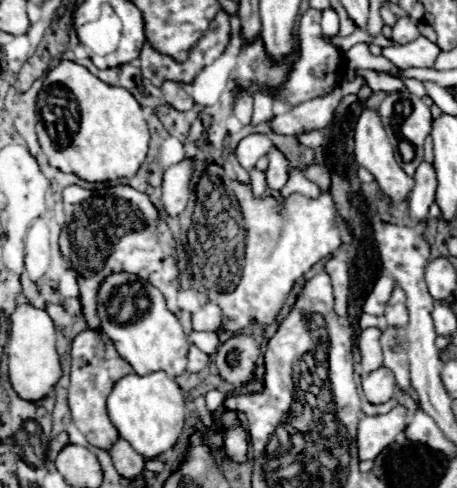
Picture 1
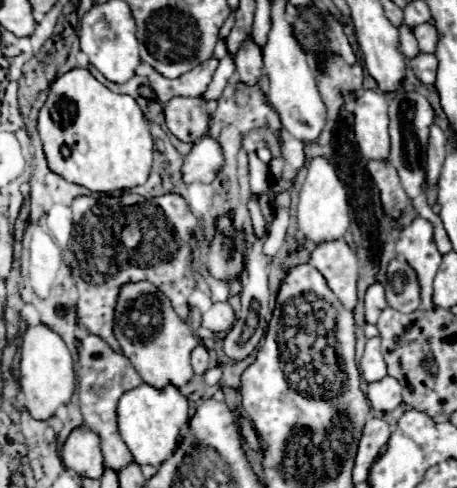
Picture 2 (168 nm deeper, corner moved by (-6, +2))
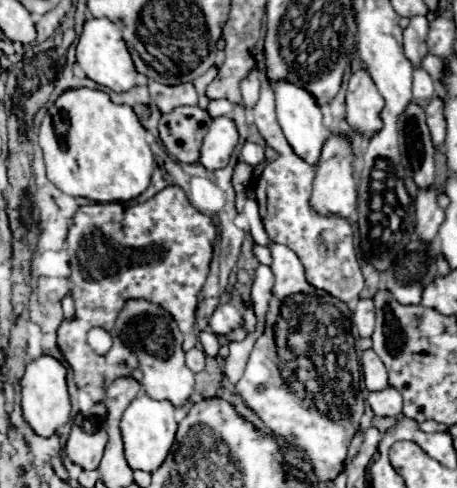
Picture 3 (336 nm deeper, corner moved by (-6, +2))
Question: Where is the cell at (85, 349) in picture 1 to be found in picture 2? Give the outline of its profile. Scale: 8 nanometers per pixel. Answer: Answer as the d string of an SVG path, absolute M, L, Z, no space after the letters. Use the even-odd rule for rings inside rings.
M86 334L80 338L80 348L78 348L78 366L76 366L76 376L78 376L78 390L80 390L80 410L84 416L84 426L90 428L100 436L100 448L104 454L104 466L114 468L116 472L122 470L126 464L130 464L134 458L124 444L124 440L118 434L116 428L116 404L120 396L126 390L132 390L142 384L140 374L134 370L130 360L122 354L112 350L102 338L96 334Z

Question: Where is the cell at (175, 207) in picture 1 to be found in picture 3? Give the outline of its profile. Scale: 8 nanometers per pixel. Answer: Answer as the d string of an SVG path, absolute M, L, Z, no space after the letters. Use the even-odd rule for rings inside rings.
M230 116L212 119L202 144L200 164L208 170L224 168L238 144L238 138L238 128L234 126L234 120Z

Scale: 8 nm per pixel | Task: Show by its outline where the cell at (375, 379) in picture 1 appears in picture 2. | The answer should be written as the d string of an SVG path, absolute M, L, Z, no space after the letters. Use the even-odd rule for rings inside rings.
M386 376L386 378L378 380L378 382L370 382L366 396L370 398L374 410L390 412L402 402L400 392L402 392L402 386L398 386L398 380Z

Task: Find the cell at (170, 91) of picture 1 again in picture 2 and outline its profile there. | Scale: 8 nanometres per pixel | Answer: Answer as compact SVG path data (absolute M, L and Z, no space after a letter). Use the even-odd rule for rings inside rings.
M172 98L164 104L168 128L184 142L194 142L208 130L208 112L202 98Z

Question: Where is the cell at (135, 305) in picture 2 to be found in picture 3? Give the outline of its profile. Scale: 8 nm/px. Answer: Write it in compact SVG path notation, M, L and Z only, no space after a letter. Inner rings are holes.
M128 300L116 320L116 334L128 348L138 352L140 370L144 374L142 386L150 398L168 400L176 408L188 404L194 390L194 372L184 364L182 332L162 306L148 300Z

